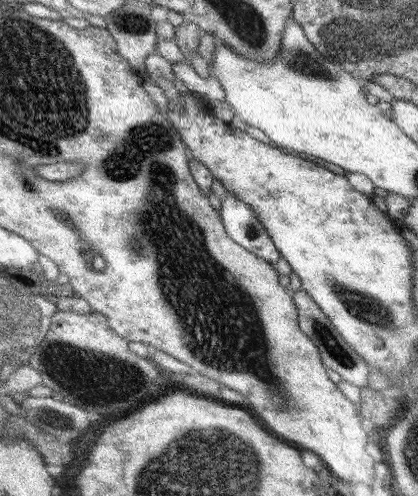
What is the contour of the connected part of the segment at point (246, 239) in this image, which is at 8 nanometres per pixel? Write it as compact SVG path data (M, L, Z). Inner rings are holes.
M226 192L220 206L218 213L222 225L227 226L227 234L231 239L265 262L273 265L279 260L277 247L246 202L241 202L233 194Z

